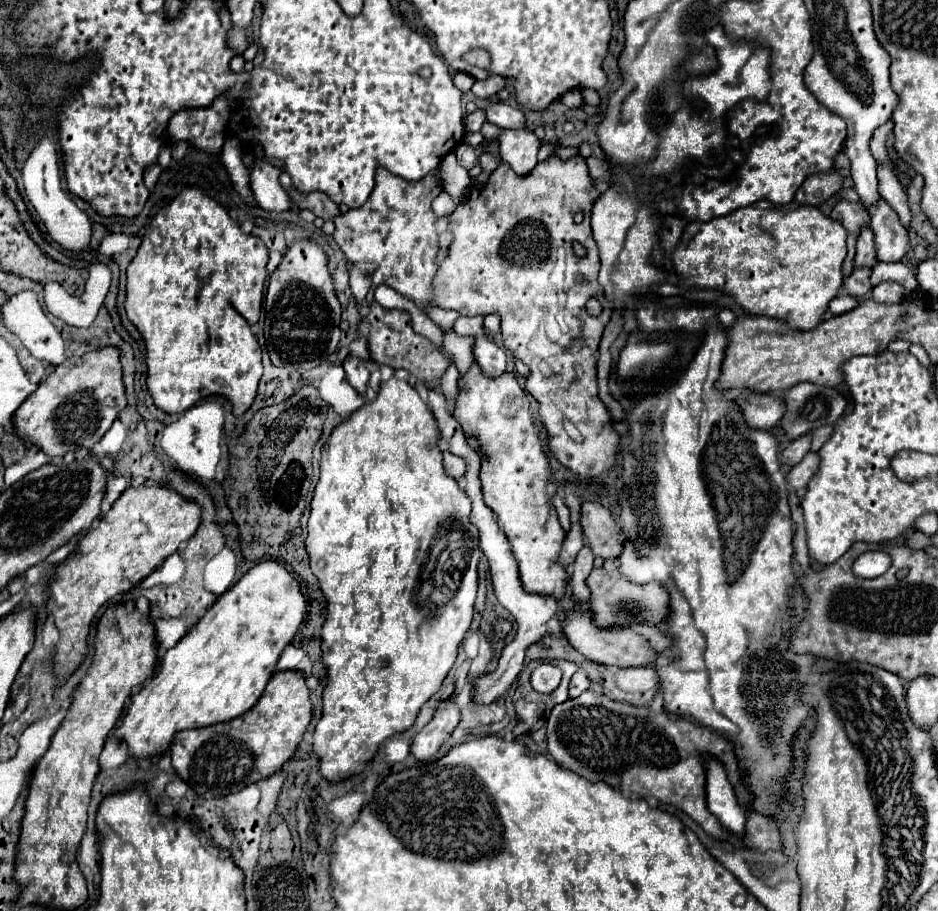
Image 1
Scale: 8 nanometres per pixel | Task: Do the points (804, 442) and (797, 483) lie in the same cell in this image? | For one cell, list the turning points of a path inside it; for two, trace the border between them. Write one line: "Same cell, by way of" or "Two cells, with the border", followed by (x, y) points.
Two cells, with the border (789, 469), (795, 467), (799, 462), (801, 462), (801, 460), (810, 451)

